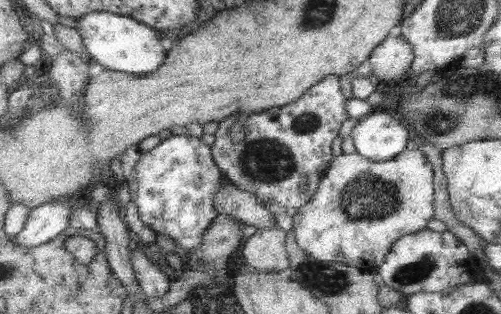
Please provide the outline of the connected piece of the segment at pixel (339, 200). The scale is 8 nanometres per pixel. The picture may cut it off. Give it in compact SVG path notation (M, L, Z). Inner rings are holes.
M405 149L397 158L381 162L373 162L358 152L338 155L324 173L315 196L293 216L296 244L314 260L343 262L370 273L386 261L400 238L427 229L431 218L435 216L433 196L433 164L421 150Z

